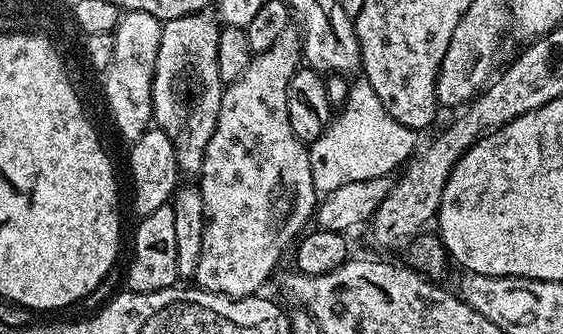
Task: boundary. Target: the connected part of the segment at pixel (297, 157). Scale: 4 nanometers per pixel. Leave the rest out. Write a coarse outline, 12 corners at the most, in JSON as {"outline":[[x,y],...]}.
{"outline":[[288,27],[224,88],[193,278],[258,294],[314,218]]}

